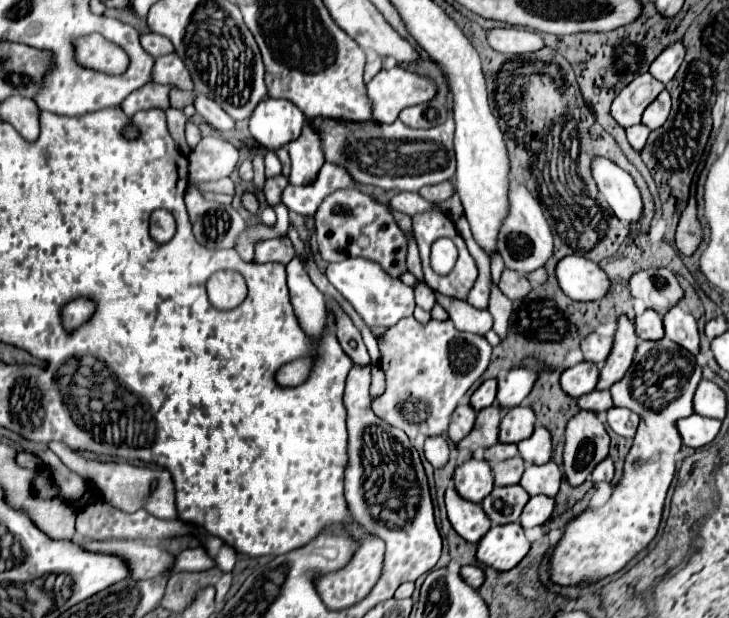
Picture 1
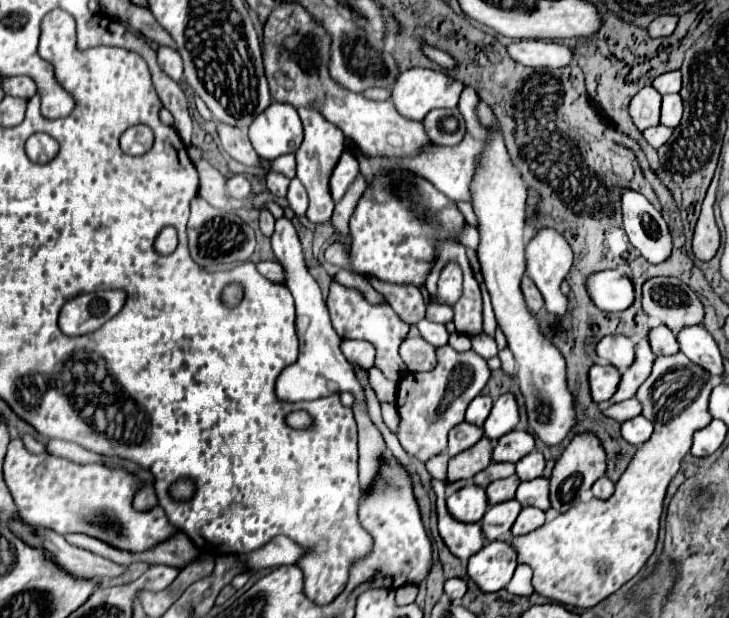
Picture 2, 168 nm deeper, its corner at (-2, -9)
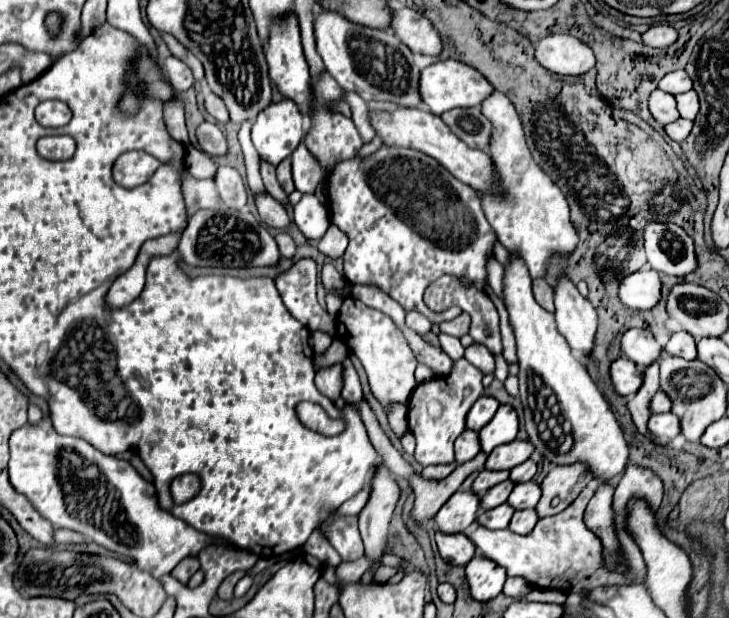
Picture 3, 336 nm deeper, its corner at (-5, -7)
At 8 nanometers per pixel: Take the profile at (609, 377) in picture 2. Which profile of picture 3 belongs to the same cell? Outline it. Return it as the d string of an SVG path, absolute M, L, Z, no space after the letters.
M619 357L611 365L611 379L613 379L617 393L631 395L639 391L639 385L643 385L643 371L639 371L637 365L629 361L627 357Z

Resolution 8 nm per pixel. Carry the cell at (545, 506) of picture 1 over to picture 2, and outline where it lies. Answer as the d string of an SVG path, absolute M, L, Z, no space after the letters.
M526 507L520 511L514 527L512 527L512 535L514 537L520 537L520 535L526 535L538 527L544 525L544 519L546 519L546 513L536 509L536 507Z

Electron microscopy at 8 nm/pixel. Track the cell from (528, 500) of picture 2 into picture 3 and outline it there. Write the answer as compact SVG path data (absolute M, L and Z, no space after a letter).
M535 481L529 483L517 483L511 491L507 503L513 509L533 509L541 497L541 487Z

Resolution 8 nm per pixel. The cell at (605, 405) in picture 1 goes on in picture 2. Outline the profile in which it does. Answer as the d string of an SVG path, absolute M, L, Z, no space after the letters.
M628 399L624 403L614 403L614 405L606 407L606 409L602 409L602 415L610 417L610 419L614 419L618 423L622 423L626 419L632 419L632 417L640 415L640 411L642 411L640 403L636 399Z

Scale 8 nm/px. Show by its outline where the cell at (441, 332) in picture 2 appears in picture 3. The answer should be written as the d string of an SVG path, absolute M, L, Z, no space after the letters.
M441 333L441 335L439 335L439 341L441 341L441 349L443 349L451 359L461 359L461 357L463 357L465 347L461 345L461 341L459 341L457 337L451 337L451 335Z

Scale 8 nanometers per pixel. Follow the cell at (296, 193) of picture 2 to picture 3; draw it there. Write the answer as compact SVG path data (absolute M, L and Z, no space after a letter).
M303 195L293 207L293 221L307 241L319 241L329 229L329 213L315 195Z

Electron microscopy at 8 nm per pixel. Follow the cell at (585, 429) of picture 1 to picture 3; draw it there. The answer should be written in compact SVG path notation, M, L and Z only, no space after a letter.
M559 465L553 467L541 483L541 499L535 507L539 517L557 515L567 509L581 489L591 481L591 473L585 465Z

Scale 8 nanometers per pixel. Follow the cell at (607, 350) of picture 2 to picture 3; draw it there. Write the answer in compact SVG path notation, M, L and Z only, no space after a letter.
M629 329L621 339L621 349L627 359L637 363L639 369L645 369L651 361L659 361L663 353L663 347L647 329Z

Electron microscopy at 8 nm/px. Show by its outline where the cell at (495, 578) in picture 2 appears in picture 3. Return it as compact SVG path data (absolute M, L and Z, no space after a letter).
M475 555L467 565L465 565L465 579L469 583L471 597L475 601L491 601L495 599L505 583L505 569L495 565L493 561Z

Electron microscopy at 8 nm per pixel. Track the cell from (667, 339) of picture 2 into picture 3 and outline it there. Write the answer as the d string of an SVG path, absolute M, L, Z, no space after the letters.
M677 331L665 345L665 351L669 355L677 355L683 359L697 359L697 343L687 331Z

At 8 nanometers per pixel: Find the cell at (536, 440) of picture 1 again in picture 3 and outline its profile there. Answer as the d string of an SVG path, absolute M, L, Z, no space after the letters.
M527 459L521 465L517 465L517 467L511 469L511 477L509 479L513 483L523 483L523 481L531 481L535 473L537 473L537 463L533 463L531 459Z

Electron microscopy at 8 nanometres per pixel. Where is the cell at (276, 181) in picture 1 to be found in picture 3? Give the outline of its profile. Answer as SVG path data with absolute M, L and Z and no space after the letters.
M283 159L283 161L277 165L277 179L279 179L279 183L283 185L283 189L285 189L287 193L293 193L293 191L295 191L293 177L291 177L291 161L289 161L289 159Z

